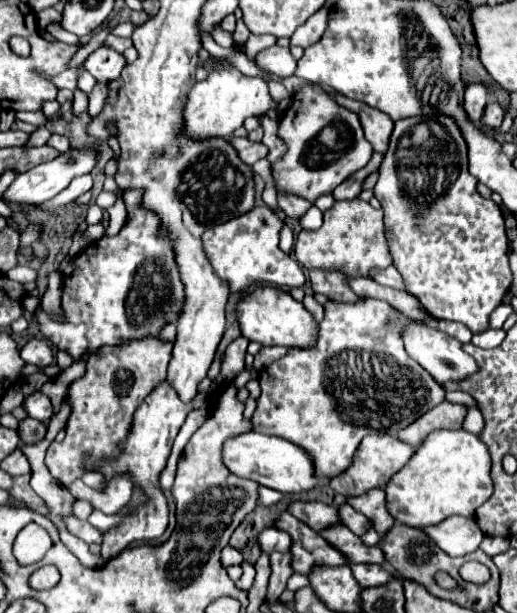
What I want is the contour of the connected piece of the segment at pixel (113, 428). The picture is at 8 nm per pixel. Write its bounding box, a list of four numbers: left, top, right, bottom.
[46,336,172,486]

